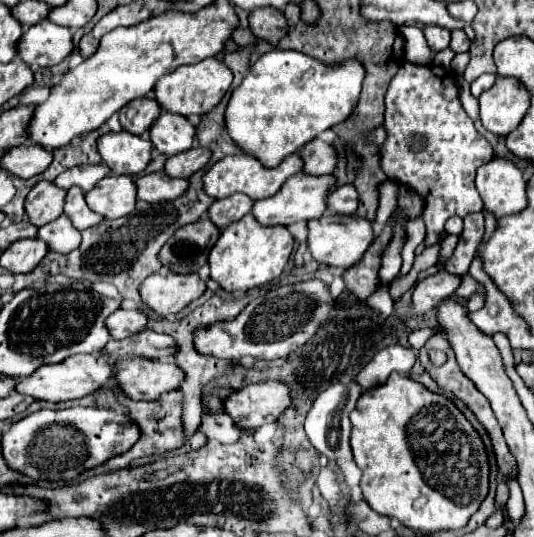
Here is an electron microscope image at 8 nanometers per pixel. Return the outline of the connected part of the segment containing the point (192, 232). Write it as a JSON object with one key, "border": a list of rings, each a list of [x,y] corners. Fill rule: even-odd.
{"border":[[[199,219],[183,225],[159,251],[159,259],[175,273],[195,273],[207,263],[213,243],[219,239],[219,227],[211,219]]]}

